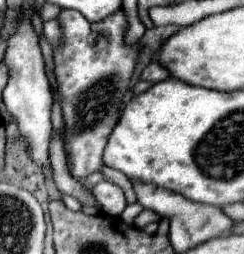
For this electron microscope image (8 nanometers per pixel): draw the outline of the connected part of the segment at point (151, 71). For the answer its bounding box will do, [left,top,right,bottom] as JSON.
[142,62,170,82]

